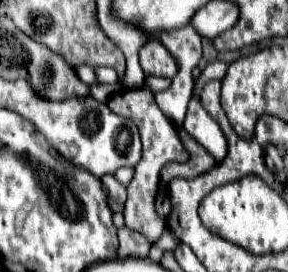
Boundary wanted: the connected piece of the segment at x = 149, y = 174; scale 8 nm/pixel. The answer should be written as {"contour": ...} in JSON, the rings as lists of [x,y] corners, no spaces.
{"contour":[[[146,86],[136,88],[136,90],[122,90],[122,94],[120,92],[112,94],[106,104],[114,114],[132,120],[140,130],[142,160],[138,162],[138,168],[134,168],[134,178],[128,184],[128,200],[124,206],[124,220],[126,220],[128,228],[132,228],[134,232],[140,232],[142,236],[148,238],[150,244],[154,244],[164,230],[164,220],[154,210],[154,200],[156,200],[158,182],[160,182],[160,170],[164,164],[170,164],[170,162],[186,162],[188,150],[184,148],[184,144],[178,136],[176,124],[158,108],[158,104],[154,102],[154,94]]]}

